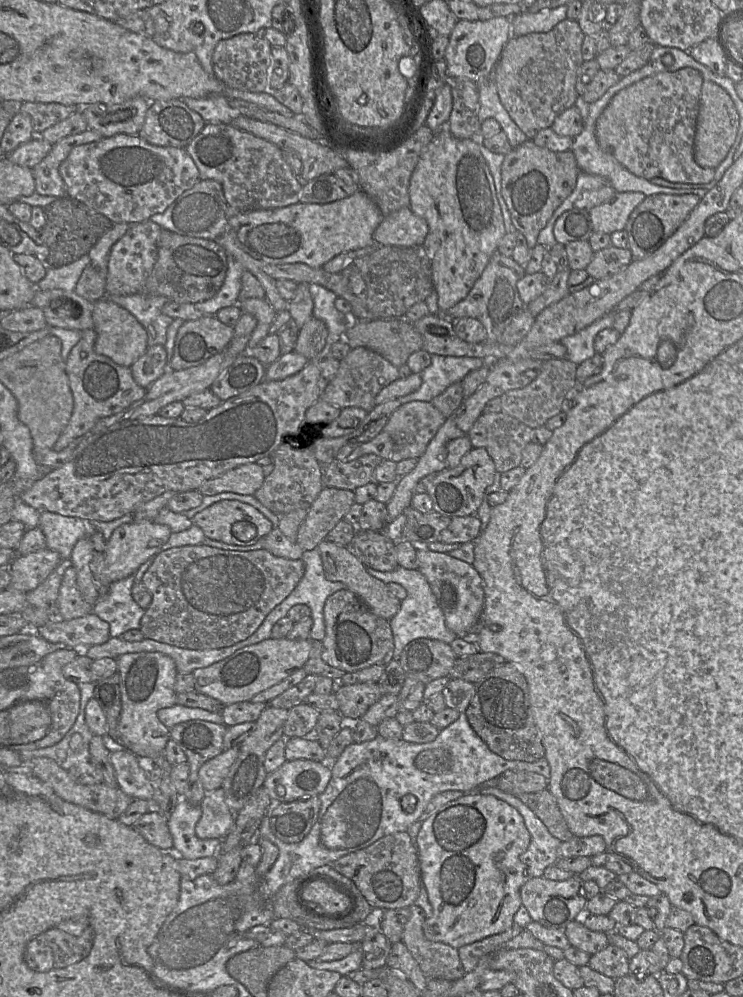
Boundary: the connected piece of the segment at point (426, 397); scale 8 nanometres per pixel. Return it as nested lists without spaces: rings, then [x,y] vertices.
[[[433,354],[430,365],[420,372],[422,378],[420,388],[399,397],[399,404],[411,401],[431,402],[449,386],[461,382],[471,371],[487,364],[487,360],[477,357],[452,357]]]

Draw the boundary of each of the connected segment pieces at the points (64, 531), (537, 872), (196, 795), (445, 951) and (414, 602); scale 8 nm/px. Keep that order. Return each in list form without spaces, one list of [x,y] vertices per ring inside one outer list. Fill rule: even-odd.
[[[40,512],[38,527],[45,535],[46,547],[57,551],[69,563],[76,542],[91,533],[89,522],[53,512]]]
[[[490,787],[490,790],[483,790],[480,794],[494,795],[517,809],[523,816],[531,840],[520,860],[526,865],[528,878],[542,877],[544,870],[558,861],[559,846],[562,842],[549,832],[544,823],[518,797],[498,787]]]
[[[204,720],[177,724],[170,730],[173,739],[184,751],[189,765],[189,788],[185,800],[199,806],[205,790],[199,778],[199,769],[207,761],[224,751],[223,738],[227,726]]]
[[[414,904],[405,924],[401,941],[406,945],[427,978],[456,981],[466,972],[461,964],[458,949],[442,942],[428,940],[424,934],[425,913]]]
[[[398,566],[393,571],[381,572],[366,567],[366,571],[368,574],[385,584],[397,583],[403,586],[407,591],[407,597],[401,601],[399,612],[389,621],[394,640],[394,660],[399,661],[404,648],[414,640],[425,638],[442,641],[450,645],[457,637],[448,629],[443,611],[431,589],[431,586],[425,576],[418,569],[409,570]]]

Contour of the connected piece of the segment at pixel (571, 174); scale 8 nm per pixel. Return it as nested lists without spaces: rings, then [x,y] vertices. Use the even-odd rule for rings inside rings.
[[[532,139],[505,155],[501,166],[502,196],[512,224],[524,236],[530,249],[537,245],[537,237],[554,211],[574,190],[579,173],[573,152],[554,152],[537,146]]]

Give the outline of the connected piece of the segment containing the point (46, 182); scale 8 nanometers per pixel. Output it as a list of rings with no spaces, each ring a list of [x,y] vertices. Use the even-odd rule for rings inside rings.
[[[88,128],[82,133],[62,138],[52,145],[47,156],[31,169],[35,180],[35,192],[55,198],[65,197],[65,184],[59,173],[60,164],[74,147],[98,141],[102,137],[99,132]]]

